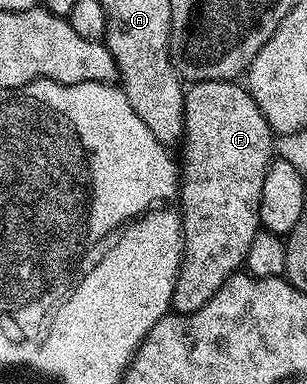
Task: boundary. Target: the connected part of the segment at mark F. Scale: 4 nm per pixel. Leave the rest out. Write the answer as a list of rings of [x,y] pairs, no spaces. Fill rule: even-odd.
[[[206,79],[202,83],[191,82],[186,91],[186,129],[184,132],[184,155],[180,158],[180,206],[182,209],[182,268],[178,271],[178,284],[174,290],[173,310],[179,315],[187,315],[200,305],[212,301],[218,290],[228,281],[228,277],[239,274],[243,270],[248,248],[252,246],[252,237],[260,229],[258,214],[260,213],[260,193],[264,189],[264,177],[268,173],[272,160],[275,158],[274,142],[276,136],[270,130],[264,113],[256,105],[256,101],[250,96],[249,90],[241,82],[229,79]]]

